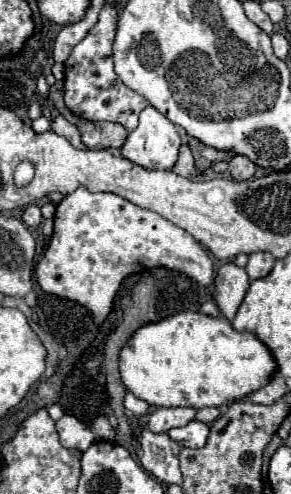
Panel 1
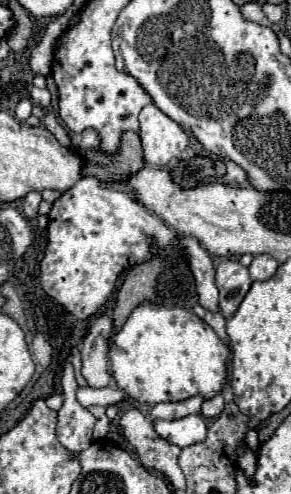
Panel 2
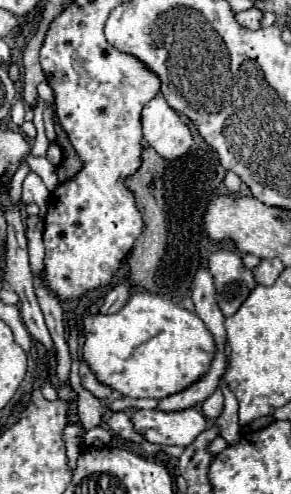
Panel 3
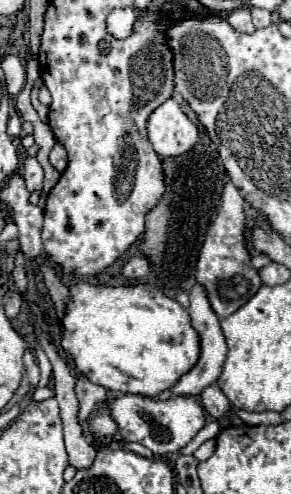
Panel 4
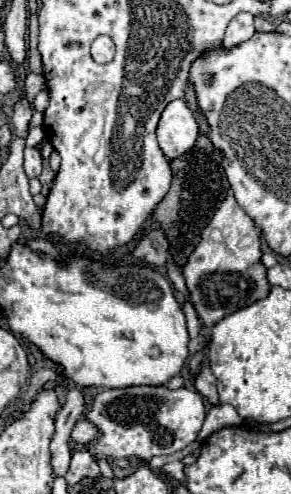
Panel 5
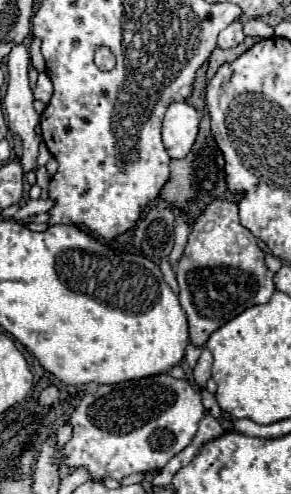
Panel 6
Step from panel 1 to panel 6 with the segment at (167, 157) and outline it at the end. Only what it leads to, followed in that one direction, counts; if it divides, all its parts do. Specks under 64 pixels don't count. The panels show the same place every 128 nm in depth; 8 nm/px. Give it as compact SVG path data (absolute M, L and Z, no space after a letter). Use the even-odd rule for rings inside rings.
M186 102L168 106L162 122L162 142L170 158L184 158L196 142L200 114Z

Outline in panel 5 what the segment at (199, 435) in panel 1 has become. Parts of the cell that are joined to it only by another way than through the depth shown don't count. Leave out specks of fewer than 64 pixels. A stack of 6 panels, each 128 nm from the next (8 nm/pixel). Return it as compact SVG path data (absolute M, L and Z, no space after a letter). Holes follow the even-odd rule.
M134 386L98 392L86 418L100 428L100 440L96 440L96 444L86 444L90 454L94 458L112 456L120 468L132 468L134 462L148 462L152 456L170 456L192 444L204 424L206 408L196 390Z

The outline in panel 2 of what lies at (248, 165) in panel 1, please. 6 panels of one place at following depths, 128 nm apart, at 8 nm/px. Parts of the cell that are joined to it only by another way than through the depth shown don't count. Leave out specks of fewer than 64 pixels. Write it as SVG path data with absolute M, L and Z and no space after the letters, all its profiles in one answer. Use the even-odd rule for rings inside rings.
M226 162L226 182L232 186L240 186L248 180L246 170L240 168L236 162Z

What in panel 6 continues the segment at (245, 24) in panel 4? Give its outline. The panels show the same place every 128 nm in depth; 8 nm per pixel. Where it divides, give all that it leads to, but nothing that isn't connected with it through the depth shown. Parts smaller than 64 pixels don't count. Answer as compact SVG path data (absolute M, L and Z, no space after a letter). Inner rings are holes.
M232 22L228 28L224 28L218 36L218 46L220 48L234 48L240 42L244 42L244 32L242 32L242 22Z

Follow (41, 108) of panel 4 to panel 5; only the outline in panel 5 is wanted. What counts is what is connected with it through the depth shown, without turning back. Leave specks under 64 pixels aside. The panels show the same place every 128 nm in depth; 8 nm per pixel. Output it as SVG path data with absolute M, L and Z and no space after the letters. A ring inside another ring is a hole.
M30 72L30 74L26 76L24 90L26 90L26 100L32 104L32 100L36 98L36 94L44 90L44 78L42 78L40 74L34 74L34 72Z

